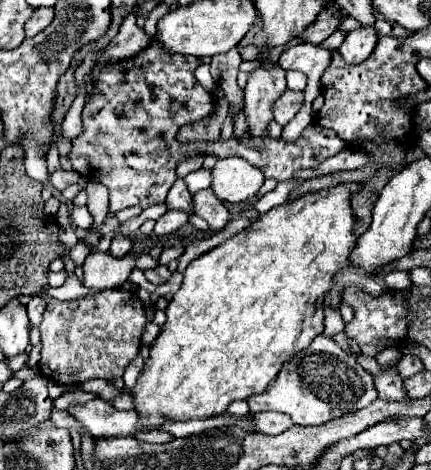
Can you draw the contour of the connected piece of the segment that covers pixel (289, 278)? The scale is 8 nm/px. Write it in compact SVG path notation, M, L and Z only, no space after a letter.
M357 182L339 184L275 206L267 214L259 214L249 228L187 266L183 284L165 310L167 322L149 346L149 358L137 384L127 390L133 396L135 412L143 418L137 424L139 432L159 430L165 420L177 422L225 414L231 402L261 394L285 360L307 348L323 332L323 294L331 290L333 276L347 268L349 252L355 246L355 216L349 208L349 198L357 190Z

